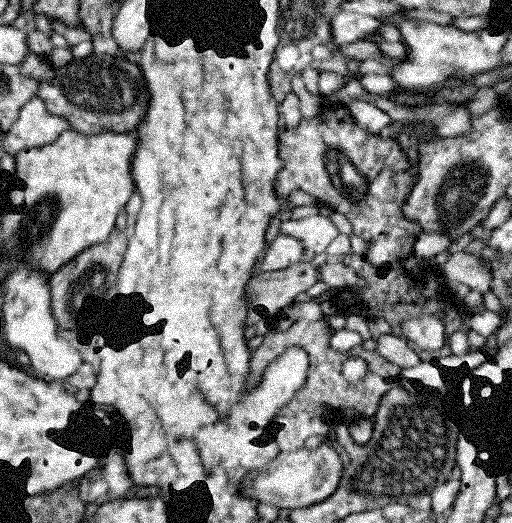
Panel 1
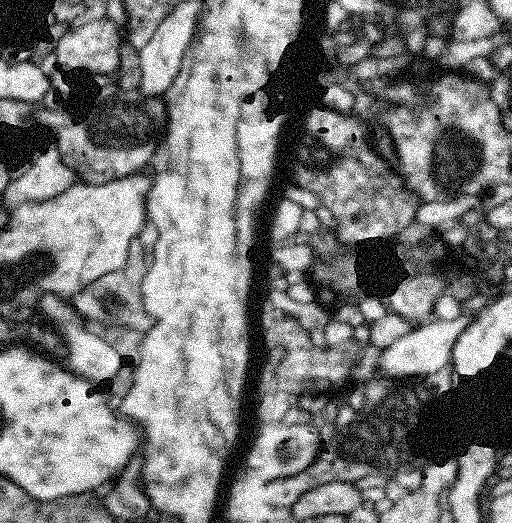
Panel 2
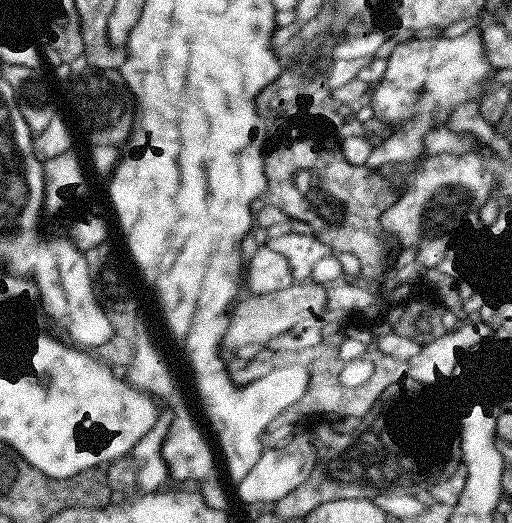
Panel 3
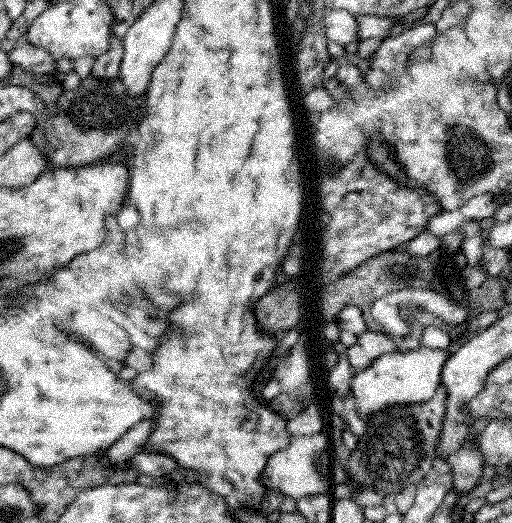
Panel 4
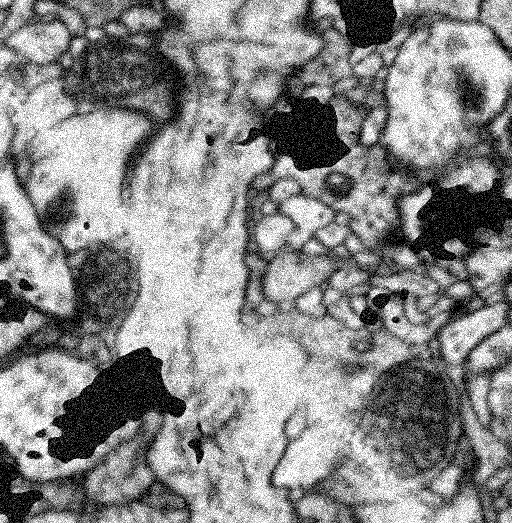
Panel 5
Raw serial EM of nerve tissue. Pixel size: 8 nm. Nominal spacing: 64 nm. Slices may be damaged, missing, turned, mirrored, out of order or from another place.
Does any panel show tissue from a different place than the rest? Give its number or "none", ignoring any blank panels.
none

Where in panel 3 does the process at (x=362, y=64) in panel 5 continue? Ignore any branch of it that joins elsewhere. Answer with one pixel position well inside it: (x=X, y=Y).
(x=353, y=91)

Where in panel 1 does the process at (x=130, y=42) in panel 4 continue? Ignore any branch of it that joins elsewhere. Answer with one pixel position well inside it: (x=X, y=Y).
(x=134, y=21)

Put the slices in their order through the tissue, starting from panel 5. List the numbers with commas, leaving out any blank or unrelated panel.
5, 3, 1, 2, 4

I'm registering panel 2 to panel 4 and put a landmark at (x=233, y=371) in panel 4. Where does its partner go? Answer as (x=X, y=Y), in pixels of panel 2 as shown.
(x=220, y=406)

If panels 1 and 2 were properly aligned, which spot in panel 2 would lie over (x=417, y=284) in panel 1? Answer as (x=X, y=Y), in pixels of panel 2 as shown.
(x=412, y=256)

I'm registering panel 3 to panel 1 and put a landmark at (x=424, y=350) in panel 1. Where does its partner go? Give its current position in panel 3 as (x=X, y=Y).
(x=417, y=339)

